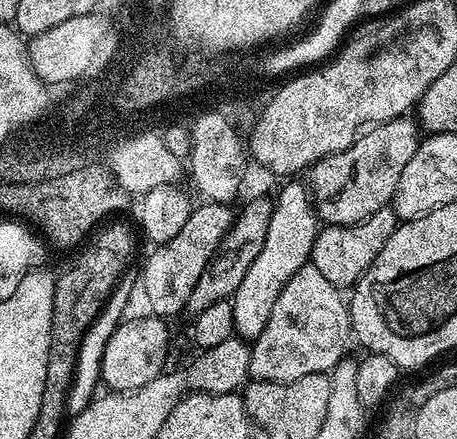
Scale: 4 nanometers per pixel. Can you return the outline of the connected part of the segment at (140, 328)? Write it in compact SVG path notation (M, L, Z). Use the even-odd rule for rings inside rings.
M153 314L145 315L138 316L135 320L130 320L130 318L123 319L112 336L108 338L108 344L104 348L101 383L103 385L107 384L105 387L109 391L131 392L136 390L140 386L152 382L152 378L161 376L167 367L166 351L170 348L170 332L166 329L167 321Z

